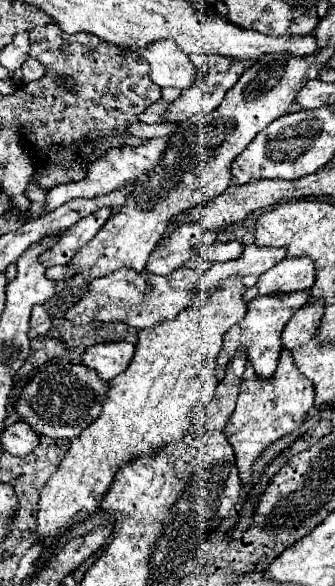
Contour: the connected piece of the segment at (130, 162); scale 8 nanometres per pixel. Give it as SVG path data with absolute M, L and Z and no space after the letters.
M160 136L160 138L144 140L140 146L122 146L122 148L108 150L102 158L98 158L96 162L92 162L88 166L88 174L80 182L68 182L68 184L58 184L58 186L50 188L46 194L46 200L44 200L42 214L54 212L56 208L60 208L62 204L66 204L74 198L98 198L98 196L106 196L114 190L124 190L126 184L140 180L148 170L152 170L158 164L160 156L166 150L166 142L168 142L168 136Z

